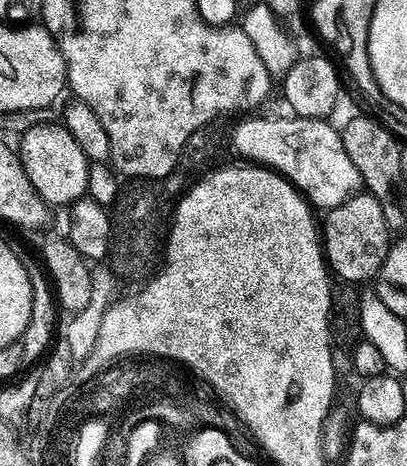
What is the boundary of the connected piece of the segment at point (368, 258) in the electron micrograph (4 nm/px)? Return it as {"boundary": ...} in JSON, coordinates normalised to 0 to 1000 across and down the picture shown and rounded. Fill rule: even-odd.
{"boundary":[[[880,412],[806,453],[794,468],[794,543],[806,577],[848,605],[924,599],[961,526],[958,479],[946,474],[946,444],[904,412]]]}

